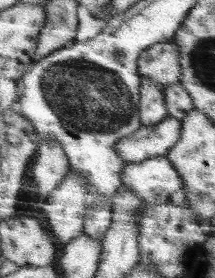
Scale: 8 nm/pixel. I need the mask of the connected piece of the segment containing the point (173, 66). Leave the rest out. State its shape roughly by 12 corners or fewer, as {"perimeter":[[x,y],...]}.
{"perimeter":[[175,38],[149,47],[143,77],[168,86],[183,76]]}

